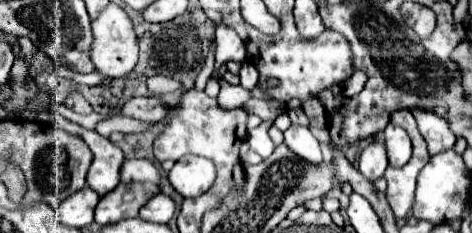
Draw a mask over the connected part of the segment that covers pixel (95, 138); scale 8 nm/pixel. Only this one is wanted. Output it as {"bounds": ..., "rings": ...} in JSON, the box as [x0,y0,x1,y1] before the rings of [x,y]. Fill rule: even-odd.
{"bounds":[21,111,125,195],"rings":[[[23,111],[21,119],[29,119],[29,121],[37,119],[37,121],[43,121],[43,123],[53,123],[59,129],[65,129],[69,133],[79,135],[95,155],[95,159],[89,167],[89,173],[87,173],[87,185],[99,195],[105,195],[105,193],[109,193],[117,187],[119,169],[121,169],[121,163],[123,163],[125,157],[123,157],[123,151],[117,145],[113,145],[109,139],[105,139],[99,133],[95,133],[91,129],[85,129],[77,123],[71,123],[71,121],[63,119],[61,115],[53,117],[51,113]]]}

